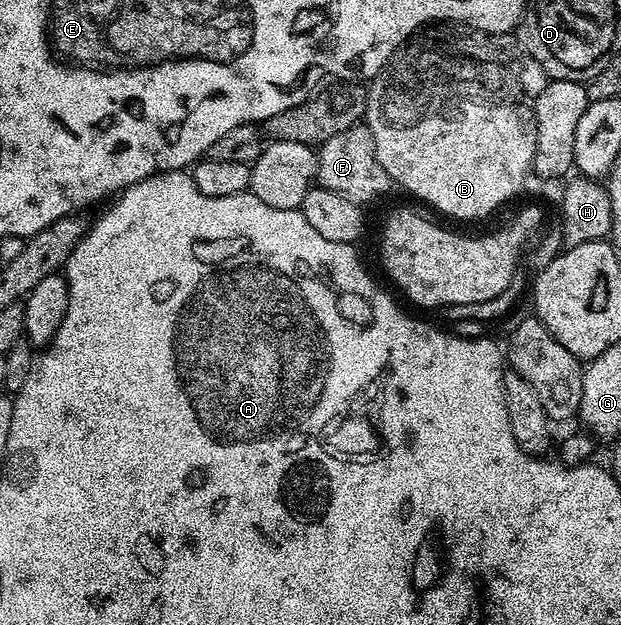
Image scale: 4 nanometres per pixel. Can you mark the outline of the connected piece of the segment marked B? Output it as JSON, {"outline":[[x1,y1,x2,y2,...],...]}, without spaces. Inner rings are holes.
{"outline":[[465,25,430,27,428,30,414,35,412,38,406,40,404,44,398,47,397,51,394,52,390,60,387,61,383,67,381,67,379,74,374,76,372,80,368,81,367,91,365,93,365,97,367,98,367,106,365,107,365,118,363,122,369,127,371,132,371,138,373,139,373,146,375,148,375,158,379,158,379,166,383,166,383,170,387,170,390,181,392,181,396,187,398,184,399,187,406,188,411,195,418,196,418,198,421,200,426,200,431,207,438,208,443,215,454,216,454,218,457,220,481,220,484,218,484,216,491,215,492,212,500,206,500,204,507,203,508,200,511,199,512,196,524,186,525,179,527,179,528,176,531,176,531,173,533,172,533,159,535,158,535,146,537,145,537,124,533,120,533,104,525,104,525,96,509,96,509,86,507,86,507,82,501,82,501,80,503,80,503,68,499,68,499,70,497,70,497,66,495,66,495,64,491,62,491,58,489,58,489,52,485,52,485,48,487,48,487,46,483,46,483,44,481,44,481,36,486,36,486,34,487,32,485,31,475,30,474,27,467,27]]}

